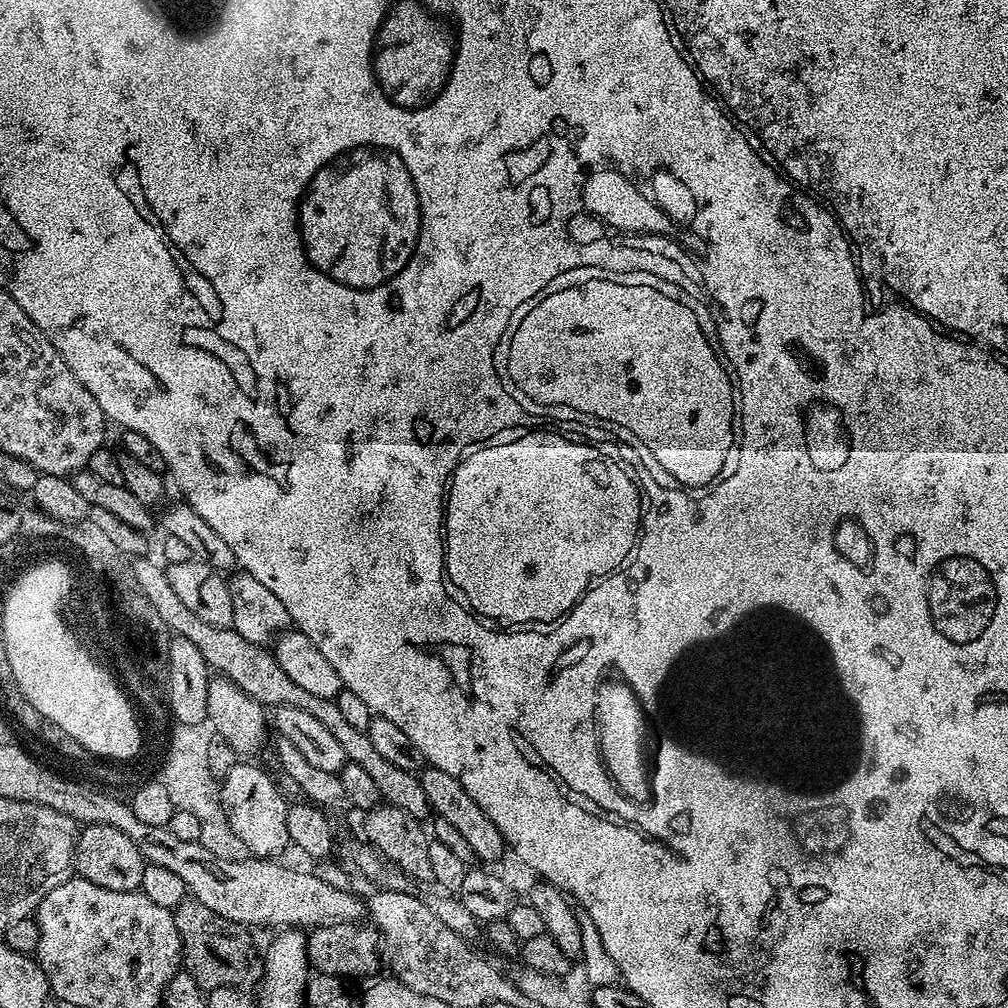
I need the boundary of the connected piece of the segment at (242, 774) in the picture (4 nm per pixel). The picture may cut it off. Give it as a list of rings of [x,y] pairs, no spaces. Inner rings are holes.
[[[236,762],[225,774],[219,785],[220,800],[224,804],[224,813],[230,822],[230,830],[242,842],[246,842],[249,853],[256,858],[279,857],[280,848],[289,847],[286,830],[286,814],[289,801],[284,800],[280,788],[259,768],[256,762]]]

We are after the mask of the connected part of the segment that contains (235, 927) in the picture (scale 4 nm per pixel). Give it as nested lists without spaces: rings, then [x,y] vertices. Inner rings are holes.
[[[186,898],[174,910],[178,934],[180,935],[180,955],[183,971],[198,982],[201,990],[230,988],[243,985],[248,963],[252,960],[252,936],[245,925],[230,922],[222,914],[214,914],[210,906]]]

